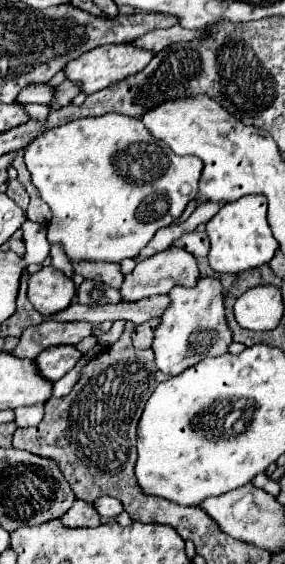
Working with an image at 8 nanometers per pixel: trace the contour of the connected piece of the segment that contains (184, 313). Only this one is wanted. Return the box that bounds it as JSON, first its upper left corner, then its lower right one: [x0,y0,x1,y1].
[152,277,232,375]

